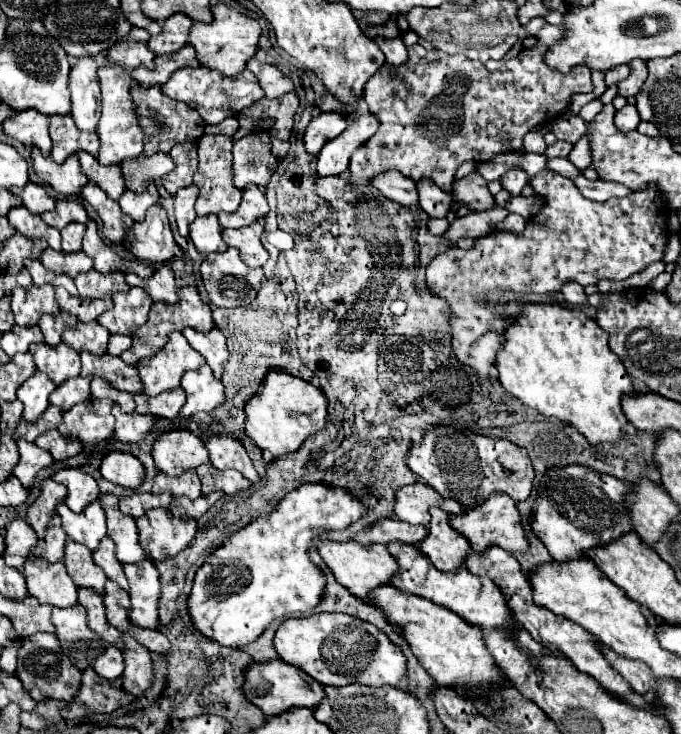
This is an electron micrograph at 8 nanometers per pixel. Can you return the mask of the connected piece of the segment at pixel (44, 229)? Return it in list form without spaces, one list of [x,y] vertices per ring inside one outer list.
[[[12,208],[8,216],[10,224],[28,240],[46,240],[52,250],[62,250],[62,238],[56,228],[50,228],[40,216],[34,216],[28,208]]]

